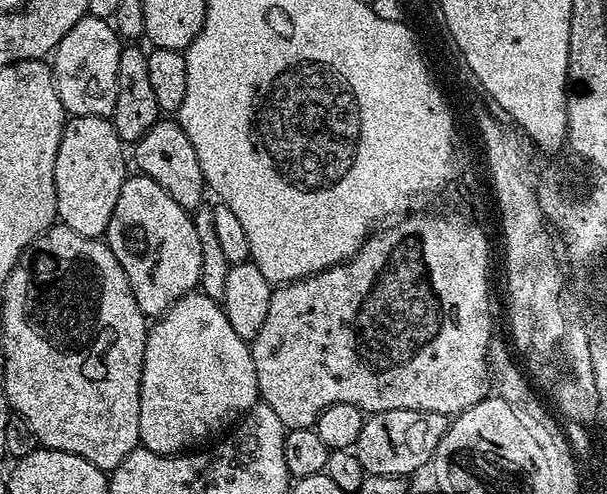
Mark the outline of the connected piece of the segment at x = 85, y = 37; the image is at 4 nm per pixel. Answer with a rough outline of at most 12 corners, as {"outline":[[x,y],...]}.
{"outline":[[77,20],[50,63],[68,115],[110,118],[121,39]]}

